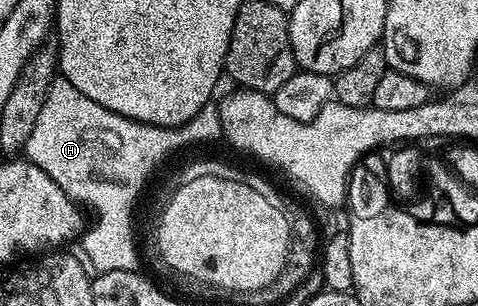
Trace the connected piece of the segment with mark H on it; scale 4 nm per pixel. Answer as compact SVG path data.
M57 76L47 92L47 100L43 100L39 120L35 120L31 136L27 136L23 154L28 161L43 168L74 203L93 213L93 223L90 226L88 223L79 241L85 249L88 265L106 274L138 269L137 246L133 243L133 205L153 169L168 154L192 142L213 142L221 137L216 105L204 106L182 126L156 126L119 116L103 108L103 104L95 104L95 100L83 96L75 84Z

